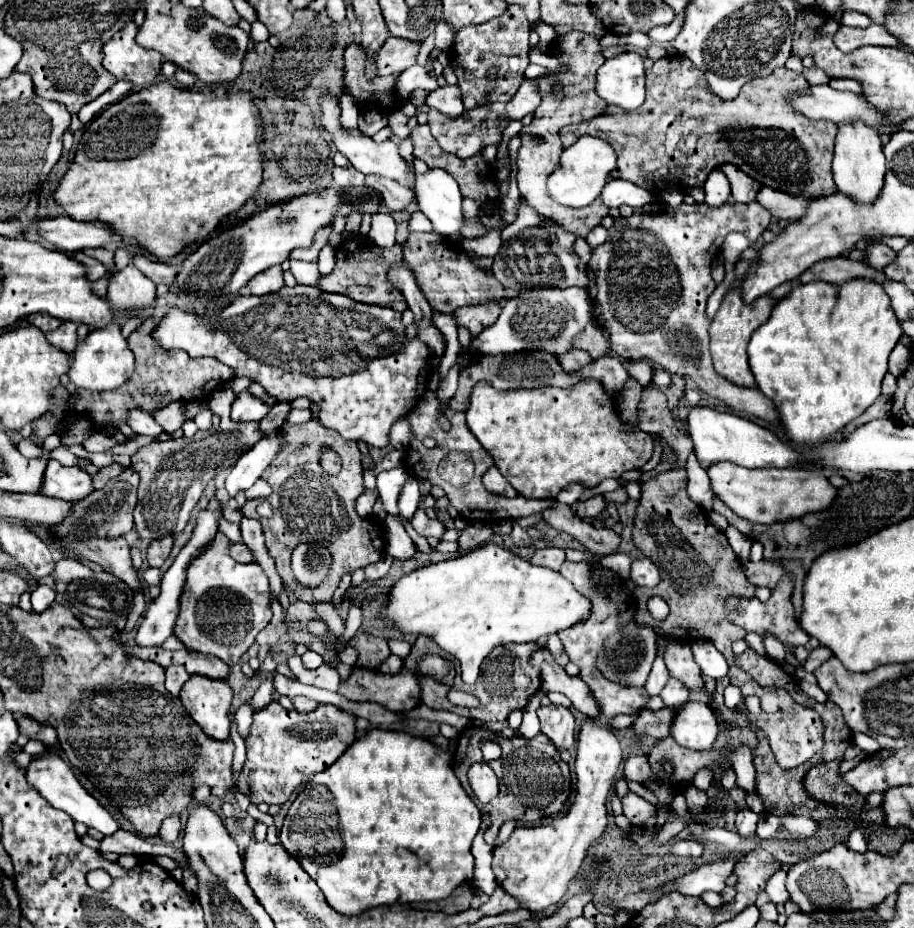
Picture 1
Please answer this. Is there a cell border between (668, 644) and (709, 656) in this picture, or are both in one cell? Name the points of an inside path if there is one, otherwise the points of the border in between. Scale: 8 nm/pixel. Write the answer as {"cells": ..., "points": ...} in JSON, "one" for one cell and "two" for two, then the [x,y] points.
{"cells":"two","points":[[690,641],[690,646],[692,649],[694,660],[697,662],[697,665],[699,665],[700,670],[702,671],[702,676],[704,676]]}

